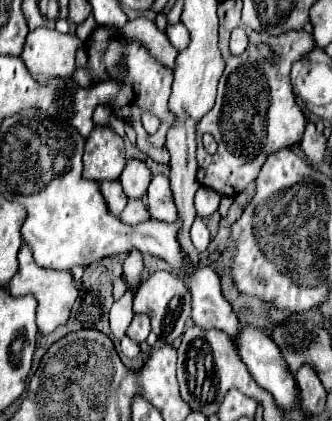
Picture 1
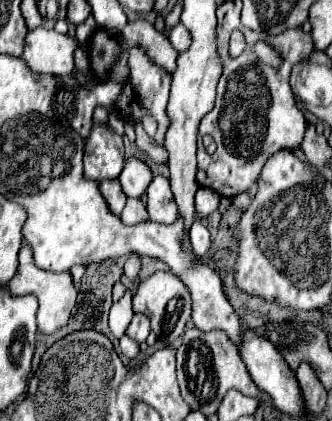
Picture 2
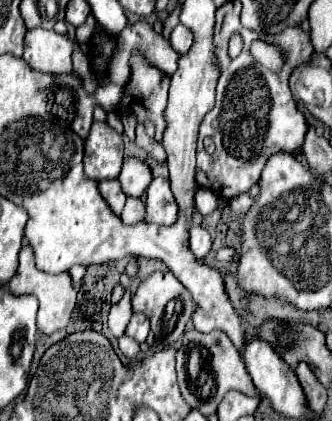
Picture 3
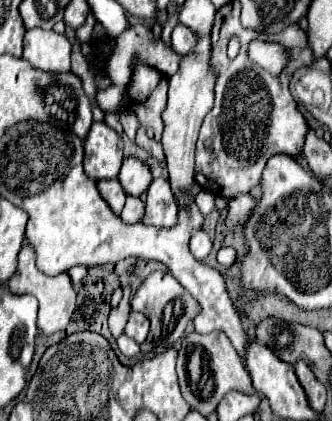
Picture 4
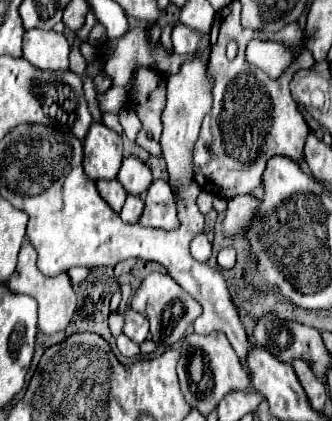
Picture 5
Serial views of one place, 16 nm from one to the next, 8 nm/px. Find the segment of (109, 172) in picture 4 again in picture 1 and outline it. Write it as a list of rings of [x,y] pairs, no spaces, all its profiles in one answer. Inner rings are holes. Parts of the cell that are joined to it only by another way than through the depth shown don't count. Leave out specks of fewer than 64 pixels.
[[[96,126],[84,146],[84,178],[102,182],[118,180],[126,166],[122,138],[106,126]]]

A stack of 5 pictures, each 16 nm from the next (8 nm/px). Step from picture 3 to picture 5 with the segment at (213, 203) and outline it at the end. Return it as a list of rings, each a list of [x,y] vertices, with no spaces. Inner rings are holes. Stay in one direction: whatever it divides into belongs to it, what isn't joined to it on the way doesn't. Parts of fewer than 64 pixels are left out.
[[[202,190],[200,196],[198,196],[198,200],[196,200],[196,204],[198,204],[198,208],[200,208],[202,214],[208,214],[214,208],[212,202],[214,202],[214,194],[212,192],[206,192],[206,190]]]

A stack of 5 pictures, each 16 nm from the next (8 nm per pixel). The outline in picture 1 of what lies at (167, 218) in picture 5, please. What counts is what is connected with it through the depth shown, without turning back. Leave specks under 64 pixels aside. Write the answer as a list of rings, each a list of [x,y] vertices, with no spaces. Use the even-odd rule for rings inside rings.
[[[154,176],[148,188],[148,210],[152,220],[174,222],[176,220],[176,204],[170,190],[168,176]]]

